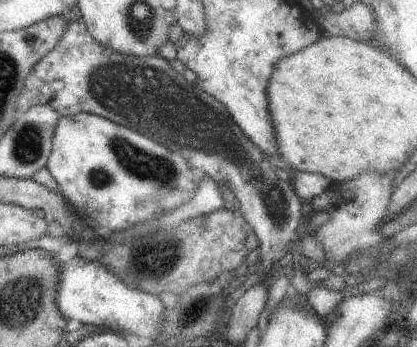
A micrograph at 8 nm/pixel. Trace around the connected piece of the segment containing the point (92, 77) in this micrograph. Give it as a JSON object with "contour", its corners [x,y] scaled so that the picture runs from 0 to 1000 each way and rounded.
{"contour":[[[189,52],[180,63],[163,55],[161,81],[153,84],[139,127],[86,179],[58,222],[48,271],[38,285],[41,326],[77,303],[122,305],[149,337],[204,323],[257,340],[391,415],[403,432],[427,441],[456,481],[480,484],[532,545],[549,542],[571,576],[573,614],[612,674],[614,723],[602,741],[602,758],[612,755],[614,778],[631,784],[616,818],[638,836],[640,862],[647,830],[640,807],[657,784],[676,775],[667,749],[686,732],[691,706],[705,692],[707,663],[722,631],[722,576],[703,550],[698,519],[679,522],[662,510],[659,478],[652,478],[638,447],[583,389],[528,294],[482,262],[470,245],[446,236],[384,156],[329,164],[235,130],[221,115],[201,63]]]}

